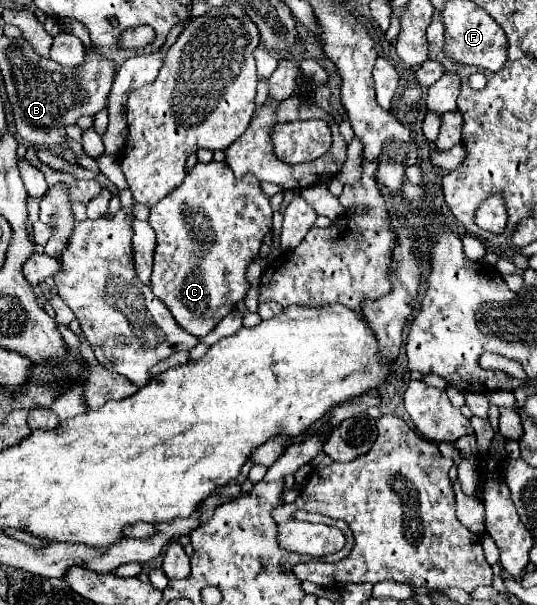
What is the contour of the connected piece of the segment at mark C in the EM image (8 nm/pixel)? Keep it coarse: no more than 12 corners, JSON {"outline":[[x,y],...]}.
{"outline":[[196,163],[150,207],[152,291],[202,339],[272,231],[252,173]]}

